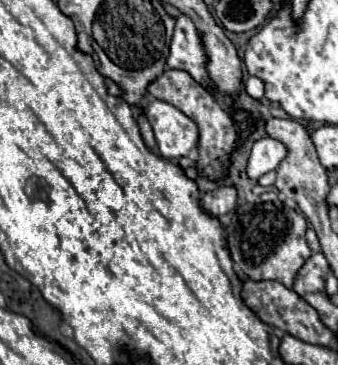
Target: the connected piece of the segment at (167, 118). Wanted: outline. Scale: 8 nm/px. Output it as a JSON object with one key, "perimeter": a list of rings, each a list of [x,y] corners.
{"perimeter":[[[152,100],[146,106],[146,118],[154,130],[154,138],[162,158],[182,158],[188,156],[198,144],[198,126],[176,106]]]}

